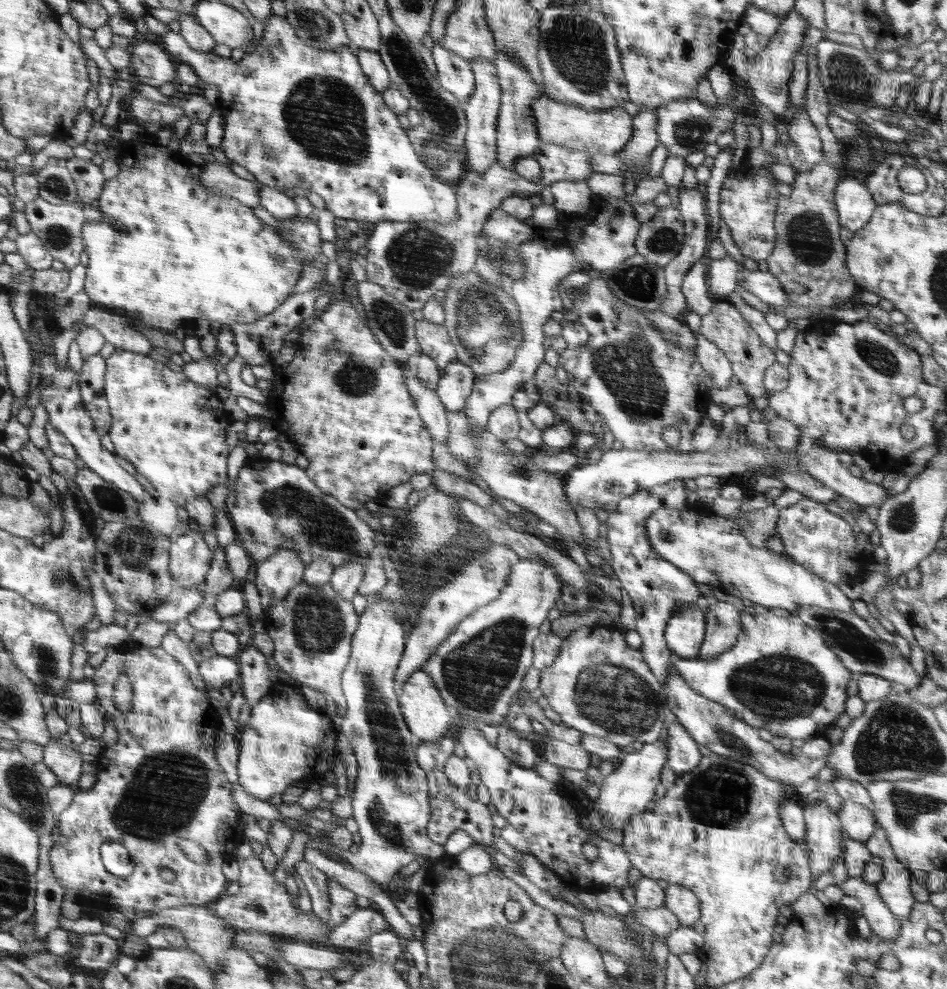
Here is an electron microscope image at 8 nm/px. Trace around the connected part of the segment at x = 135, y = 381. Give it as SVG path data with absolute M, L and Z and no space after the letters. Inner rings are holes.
M116 348L114 353L106 359L106 367L104 396L109 406L109 413L112 416L112 426L109 434L114 443L115 453L128 460L138 474L143 474L152 483L152 486L158 492L158 497L165 497L175 502L177 506L184 507L187 502L199 496L205 496L208 490L212 490L216 486L224 485L227 482L226 458L228 458L229 448L228 442L226 442L226 433L228 427L232 424L232 417L228 413L227 407L224 406L223 400L216 395L213 389L200 386L188 380L188 377L184 373L174 372L168 366L164 366L160 362L154 362L152 358L148 358L148 356L144 356L144 354L137 353L136 351Z

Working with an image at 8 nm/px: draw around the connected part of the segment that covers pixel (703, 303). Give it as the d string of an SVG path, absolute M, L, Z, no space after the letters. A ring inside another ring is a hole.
M701 258L692 264L690 271L682 279L680 291L685 296L685 301L689 311L696 312L701 317L709 313L714 301L708 295L706 286L706 258Z

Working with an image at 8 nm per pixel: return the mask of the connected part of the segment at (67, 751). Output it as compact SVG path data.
M51 741L44 746L43 761L49 767L62 785L78 782L82 774L82 756L72 748L60 748Z

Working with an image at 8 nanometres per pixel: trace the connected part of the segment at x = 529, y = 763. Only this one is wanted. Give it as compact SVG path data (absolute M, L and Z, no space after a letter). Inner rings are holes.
M503 732L497 741L495 746L516 766L532 769L539 762L536 750L534 750L534 740L530 738L525 738L521 734Z

